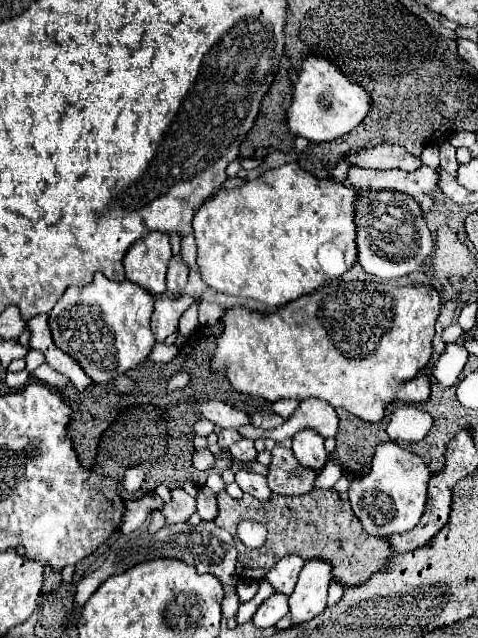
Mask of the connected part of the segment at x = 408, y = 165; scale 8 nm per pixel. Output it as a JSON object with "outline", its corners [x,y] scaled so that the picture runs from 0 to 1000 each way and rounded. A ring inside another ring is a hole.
{"outline":[[[805,224],[785,234],[759,234],[751,240],[726,240],[726,249],[751,262],[772,262],[772,265],[839,262],[847,268],[864,268],[881,262],[877,246],[860,246],[843,230],[818,224]]]}

